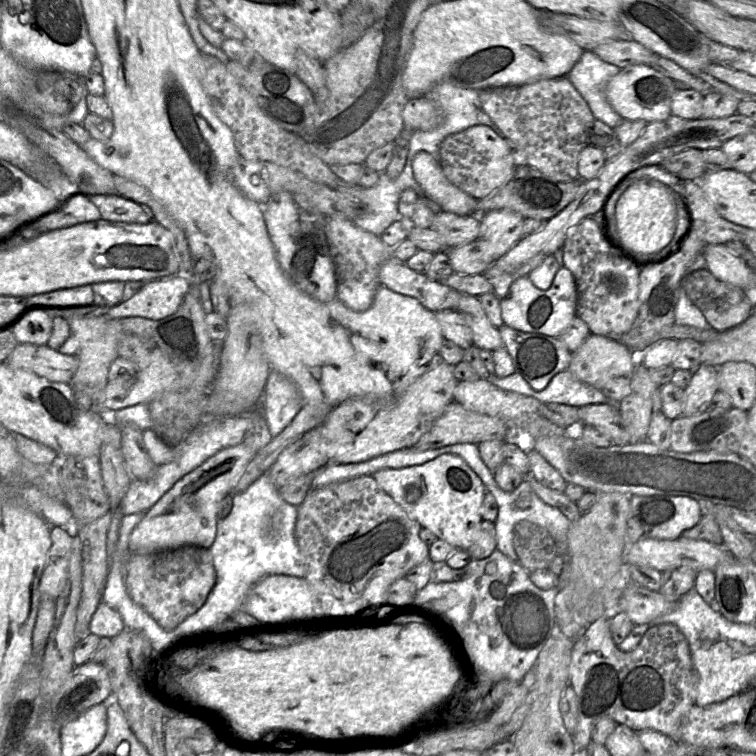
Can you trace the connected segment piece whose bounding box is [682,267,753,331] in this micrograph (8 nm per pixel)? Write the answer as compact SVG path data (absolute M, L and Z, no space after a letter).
M706 267L687 273L682 288L701 310L710 327L717 331L729 330L743 323L752 313L752 306L743 288L717 279Z

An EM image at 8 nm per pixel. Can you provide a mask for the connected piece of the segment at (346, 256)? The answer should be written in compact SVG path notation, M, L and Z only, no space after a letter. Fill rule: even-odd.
M328 216L325 219L324 229L335 264L336 297L351 310L362 312L371 307L377 290L382 285L380 268L391 256L391 249L385 246L380 236L362 229L353 220Z

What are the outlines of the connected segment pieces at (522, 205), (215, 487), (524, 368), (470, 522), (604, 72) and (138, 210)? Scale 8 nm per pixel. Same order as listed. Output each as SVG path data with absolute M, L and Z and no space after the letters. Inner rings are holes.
M529 164L515 165L510 177L487 196L477 199L477 213L495 209L509 209L524 218L548 220L558 214L578 194L584 180L577 177L571 181L558 181Z
M242 442L218 451L180 478L144 512L130 534L129 551L134 554L151 554L183 546L210 548L217 534L219 505L233 493L255 455L255 452Z
M504 324L499 330L503 346L512 358L515 372L519 373L534 390L544 389L556 374L568 369L572 354L560 337L523 332Z
M449 453L442 454L421 465L382 469L373 476L379 487L390 495L412 520L417 521L422 528L433 532L438 539L448 542L456 550L468 550L477 540L486 489L479 476L460 456Z
M584 51L568 78L588 103L595 119L615 128L623 119L609 102L606 86L620 68L601 60L593 51Z
M118 194L91 196L91 201L100 211L101 218L113 222L148 223L150 211L143 205Z

